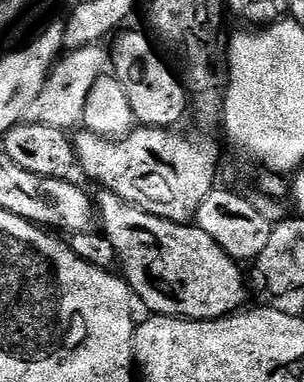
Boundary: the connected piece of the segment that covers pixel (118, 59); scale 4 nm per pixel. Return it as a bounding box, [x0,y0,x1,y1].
[109,30,189,129]

